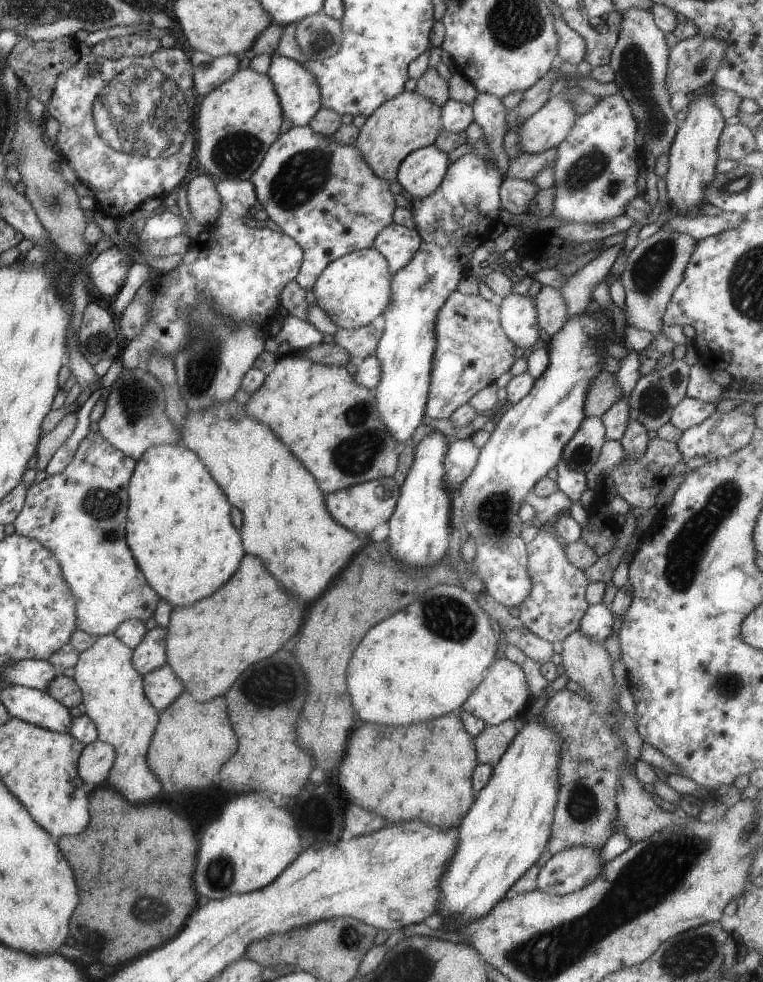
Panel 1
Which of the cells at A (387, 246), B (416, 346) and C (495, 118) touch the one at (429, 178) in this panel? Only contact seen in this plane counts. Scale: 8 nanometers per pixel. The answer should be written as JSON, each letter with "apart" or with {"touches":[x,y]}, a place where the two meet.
{"A":"apart","B":{"touches":[433,189]},"C":"apart"}

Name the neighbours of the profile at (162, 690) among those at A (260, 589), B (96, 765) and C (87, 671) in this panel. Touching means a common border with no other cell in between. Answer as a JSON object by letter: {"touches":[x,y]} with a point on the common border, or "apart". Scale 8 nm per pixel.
{"A":{"touches":[175,675]},"B":"apart","C":{"touches":[146,697]}}

